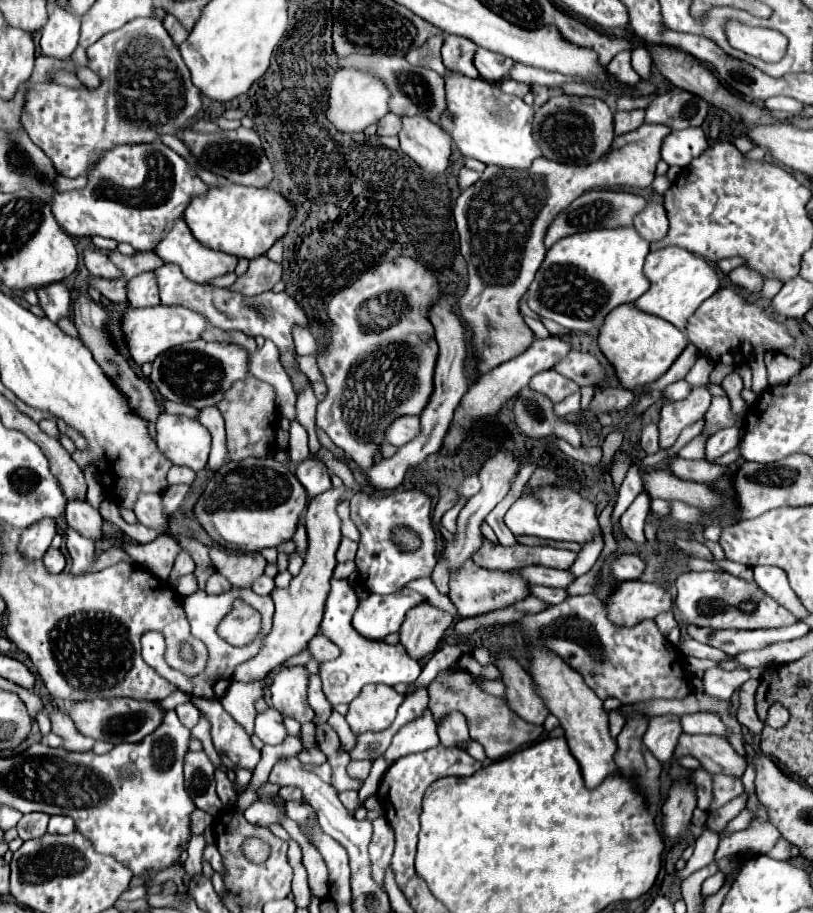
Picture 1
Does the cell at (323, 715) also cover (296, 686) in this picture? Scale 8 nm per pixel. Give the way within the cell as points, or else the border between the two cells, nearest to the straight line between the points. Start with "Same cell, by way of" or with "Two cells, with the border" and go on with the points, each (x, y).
Two cells, with the border (310, 674), (310, 681), (308, 686), (308, 702), (309, 705), (313, 708), (313, 711), (315, 711), (316, 717), (314, 722)

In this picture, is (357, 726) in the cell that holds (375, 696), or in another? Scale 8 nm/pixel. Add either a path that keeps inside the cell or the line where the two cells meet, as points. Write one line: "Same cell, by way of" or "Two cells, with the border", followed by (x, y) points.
Same cell, by way of (359, 724)

